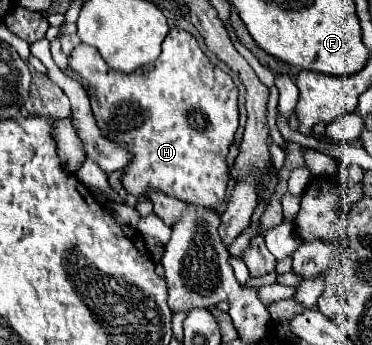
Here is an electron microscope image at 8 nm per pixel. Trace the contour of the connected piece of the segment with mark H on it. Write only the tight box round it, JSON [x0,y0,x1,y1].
[68,27,238,209]

